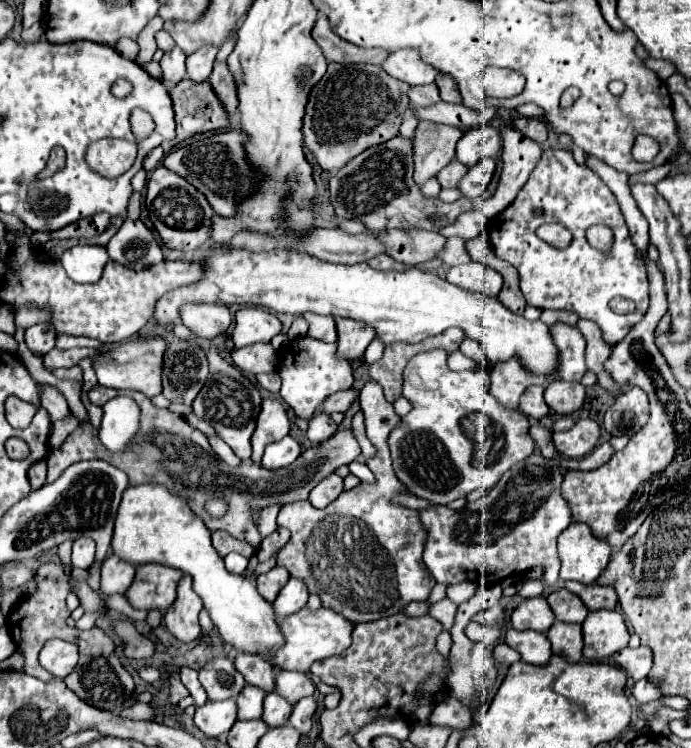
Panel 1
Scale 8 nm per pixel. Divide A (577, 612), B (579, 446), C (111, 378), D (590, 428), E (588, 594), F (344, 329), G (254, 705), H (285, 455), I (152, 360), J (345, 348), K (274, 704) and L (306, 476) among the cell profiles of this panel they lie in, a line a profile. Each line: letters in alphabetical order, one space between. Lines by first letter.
A
B D
C I
E
F J
G
H
K
L

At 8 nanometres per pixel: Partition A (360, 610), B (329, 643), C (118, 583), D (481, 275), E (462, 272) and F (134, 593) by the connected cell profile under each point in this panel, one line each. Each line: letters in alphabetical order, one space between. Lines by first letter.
A
B
C
D E
F

